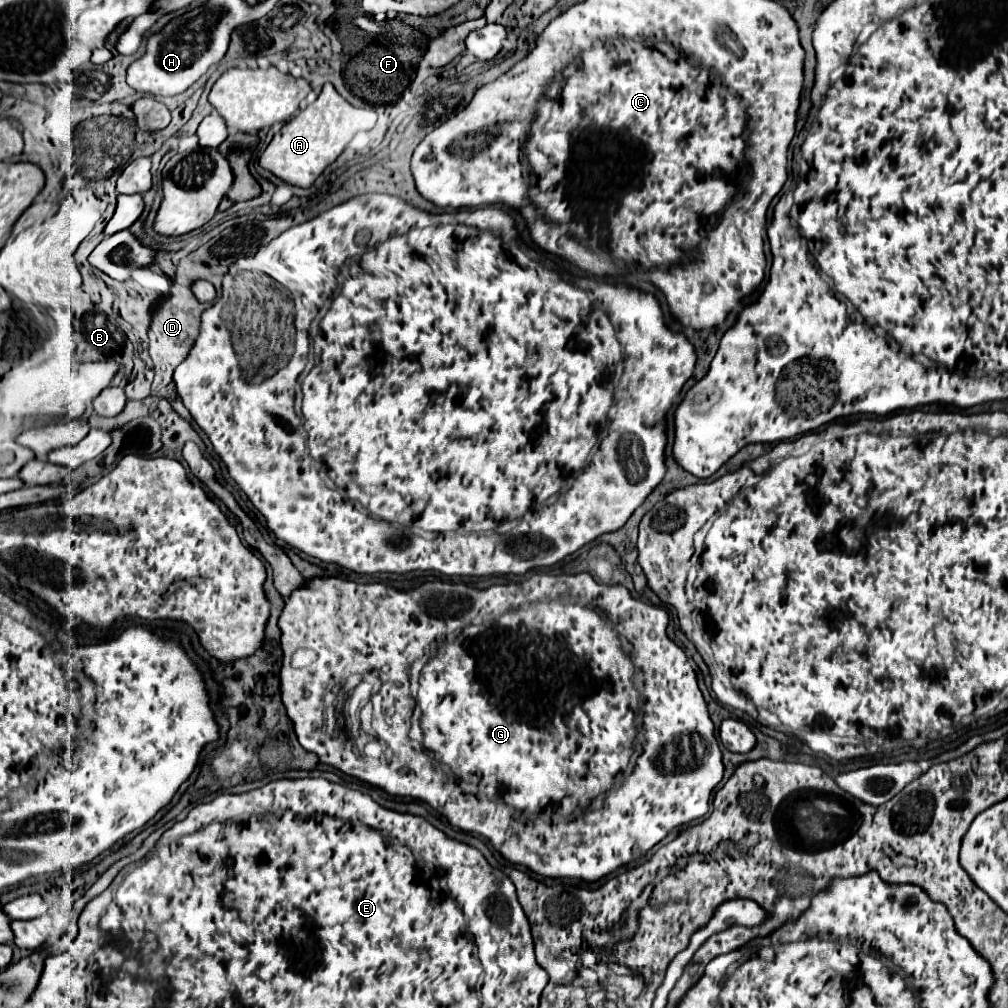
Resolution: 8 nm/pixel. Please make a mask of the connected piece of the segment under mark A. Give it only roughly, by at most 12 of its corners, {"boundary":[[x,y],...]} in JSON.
{"boundary":[[332,83],[274,135],[260,167],[310,187],[376,123]]}

